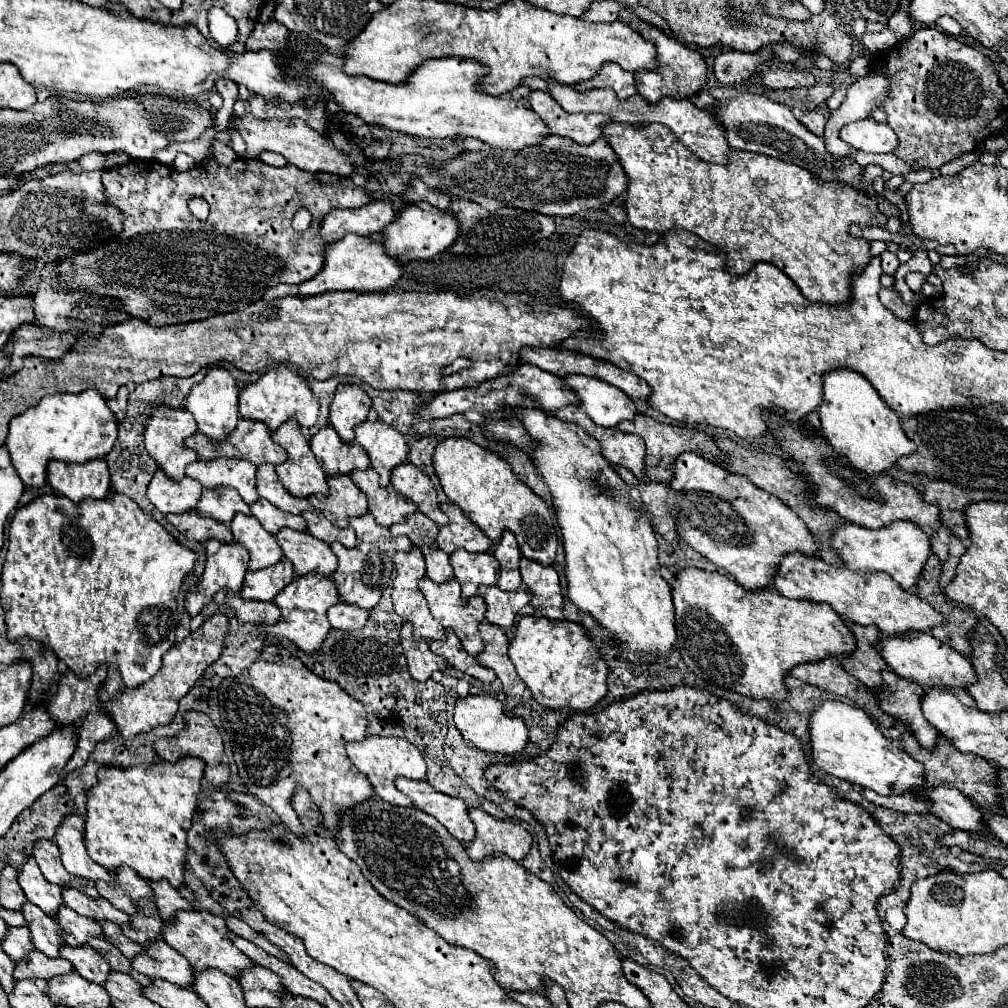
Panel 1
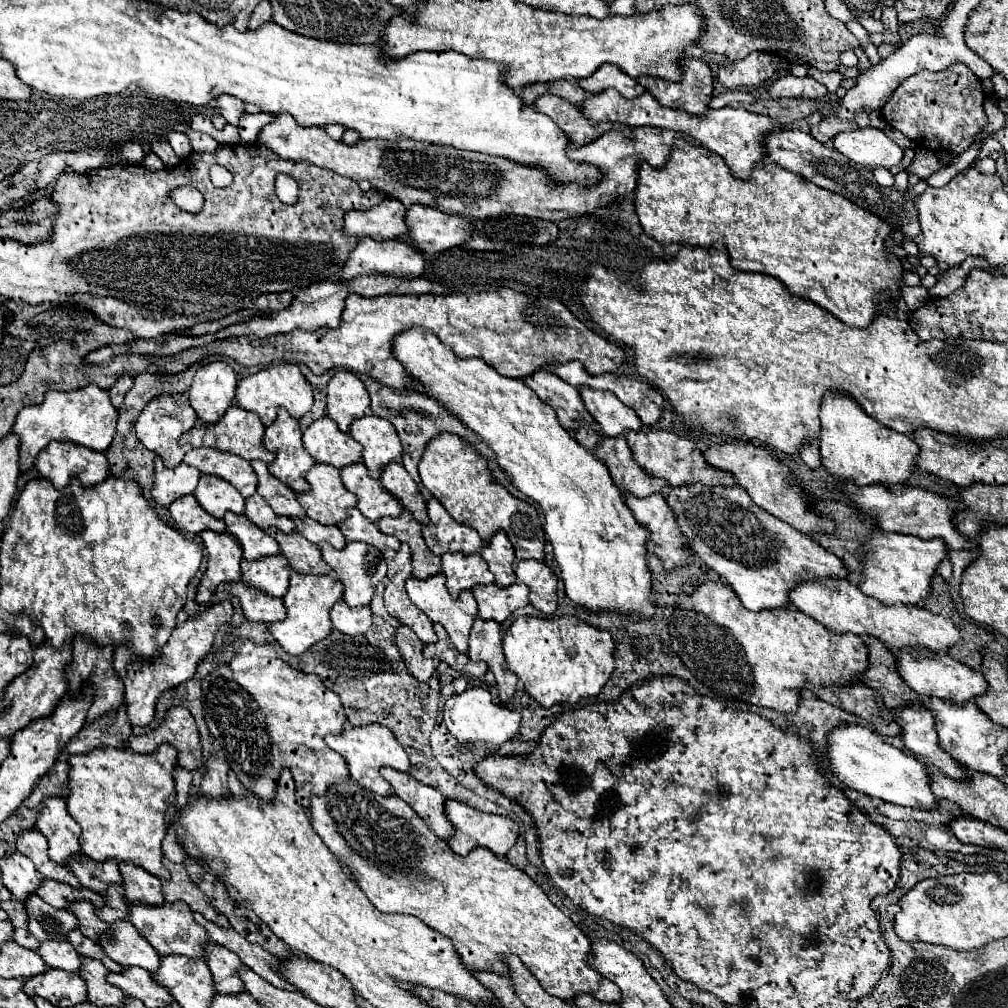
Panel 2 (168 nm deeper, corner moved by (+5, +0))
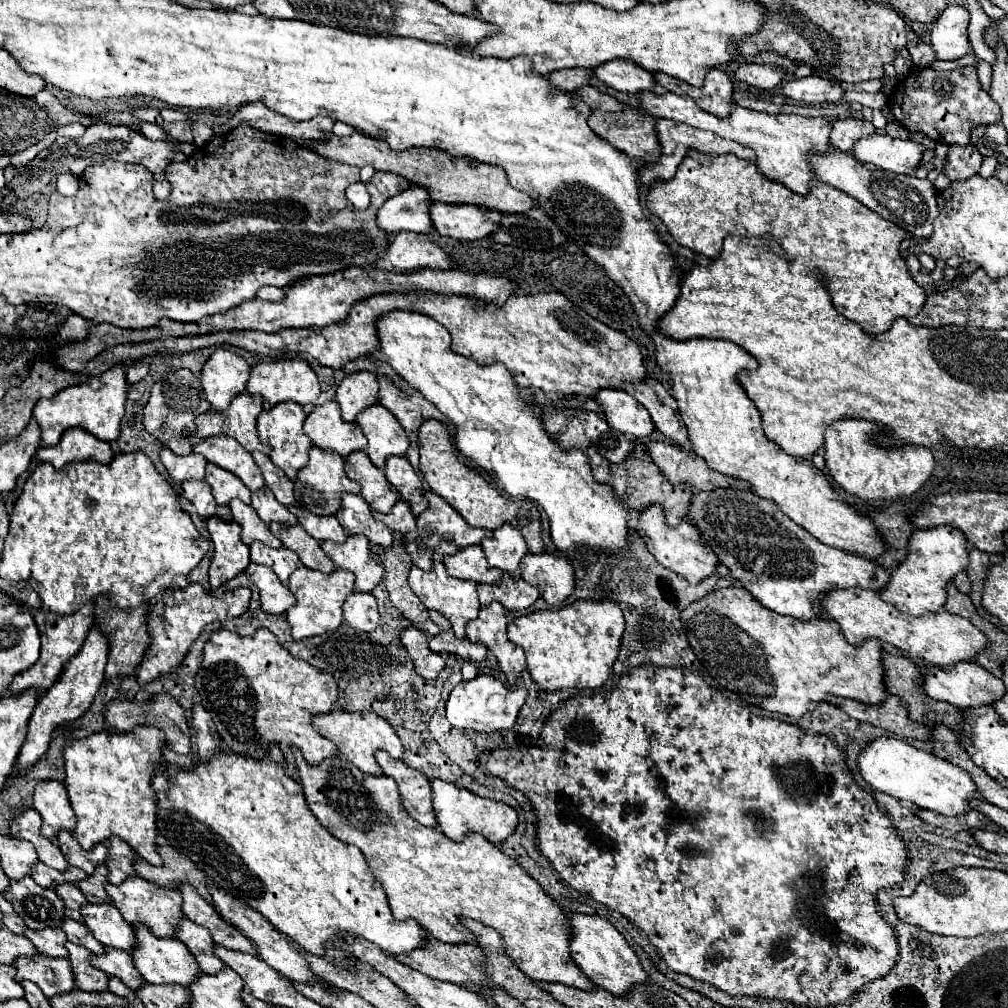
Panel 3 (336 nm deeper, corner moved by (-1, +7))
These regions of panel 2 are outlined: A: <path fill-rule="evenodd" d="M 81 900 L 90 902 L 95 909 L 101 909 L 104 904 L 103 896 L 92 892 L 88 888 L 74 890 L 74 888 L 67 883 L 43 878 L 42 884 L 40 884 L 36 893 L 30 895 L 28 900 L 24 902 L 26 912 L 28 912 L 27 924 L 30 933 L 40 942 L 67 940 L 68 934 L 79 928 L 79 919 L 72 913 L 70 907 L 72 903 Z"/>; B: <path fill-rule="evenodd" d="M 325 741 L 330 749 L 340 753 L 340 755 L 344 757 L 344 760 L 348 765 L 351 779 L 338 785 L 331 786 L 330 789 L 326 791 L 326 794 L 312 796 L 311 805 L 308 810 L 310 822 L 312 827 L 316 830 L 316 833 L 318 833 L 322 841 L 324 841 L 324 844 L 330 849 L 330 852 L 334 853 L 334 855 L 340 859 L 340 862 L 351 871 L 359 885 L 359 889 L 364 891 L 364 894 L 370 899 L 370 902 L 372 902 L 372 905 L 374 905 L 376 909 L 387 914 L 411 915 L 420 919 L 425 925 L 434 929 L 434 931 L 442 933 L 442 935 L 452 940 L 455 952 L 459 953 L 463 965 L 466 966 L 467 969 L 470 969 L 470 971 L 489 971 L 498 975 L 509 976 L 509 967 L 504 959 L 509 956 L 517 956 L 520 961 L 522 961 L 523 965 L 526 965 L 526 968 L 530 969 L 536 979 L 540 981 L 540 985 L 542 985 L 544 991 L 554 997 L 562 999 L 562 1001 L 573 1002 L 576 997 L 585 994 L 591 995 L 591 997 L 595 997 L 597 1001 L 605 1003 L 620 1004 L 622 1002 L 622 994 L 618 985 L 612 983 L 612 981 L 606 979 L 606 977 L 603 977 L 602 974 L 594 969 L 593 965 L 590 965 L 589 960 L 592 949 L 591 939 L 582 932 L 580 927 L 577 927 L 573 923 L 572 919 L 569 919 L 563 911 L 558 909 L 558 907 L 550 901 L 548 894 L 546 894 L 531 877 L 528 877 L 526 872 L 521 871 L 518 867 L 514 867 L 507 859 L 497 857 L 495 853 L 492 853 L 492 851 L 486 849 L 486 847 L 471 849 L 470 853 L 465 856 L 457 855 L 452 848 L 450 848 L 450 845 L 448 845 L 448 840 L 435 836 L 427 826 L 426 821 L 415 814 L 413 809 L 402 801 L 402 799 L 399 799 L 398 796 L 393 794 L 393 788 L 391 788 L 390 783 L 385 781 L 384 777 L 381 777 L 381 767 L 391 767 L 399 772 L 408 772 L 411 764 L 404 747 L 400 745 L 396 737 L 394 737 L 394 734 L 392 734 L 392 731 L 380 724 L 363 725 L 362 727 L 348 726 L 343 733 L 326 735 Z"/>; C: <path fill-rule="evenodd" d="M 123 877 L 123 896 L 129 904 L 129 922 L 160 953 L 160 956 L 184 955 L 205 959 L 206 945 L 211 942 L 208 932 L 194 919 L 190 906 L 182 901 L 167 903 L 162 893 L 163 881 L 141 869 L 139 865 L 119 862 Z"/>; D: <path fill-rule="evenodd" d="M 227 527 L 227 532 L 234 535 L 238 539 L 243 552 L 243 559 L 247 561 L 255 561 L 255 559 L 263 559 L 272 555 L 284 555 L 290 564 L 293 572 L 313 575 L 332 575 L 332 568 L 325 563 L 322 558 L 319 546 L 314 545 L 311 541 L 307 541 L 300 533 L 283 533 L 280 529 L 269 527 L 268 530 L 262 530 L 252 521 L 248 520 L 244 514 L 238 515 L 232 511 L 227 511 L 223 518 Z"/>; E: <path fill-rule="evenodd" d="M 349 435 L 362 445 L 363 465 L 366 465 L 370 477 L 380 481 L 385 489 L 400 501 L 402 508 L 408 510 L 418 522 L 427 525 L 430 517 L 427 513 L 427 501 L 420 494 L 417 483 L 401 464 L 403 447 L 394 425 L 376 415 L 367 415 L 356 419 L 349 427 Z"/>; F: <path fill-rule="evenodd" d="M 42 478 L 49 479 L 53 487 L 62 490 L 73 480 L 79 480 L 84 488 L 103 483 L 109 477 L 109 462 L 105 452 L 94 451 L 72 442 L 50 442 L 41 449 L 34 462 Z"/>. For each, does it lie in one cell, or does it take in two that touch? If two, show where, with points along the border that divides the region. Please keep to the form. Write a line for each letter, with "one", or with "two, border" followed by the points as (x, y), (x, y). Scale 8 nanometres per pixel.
A: two, border (35, 893), (53, 906), (69, 910)
B: two, border (351, 779), (376, 794), (383, 796), (393, 794)
C: two, border (164, 901), (157, 906), (141, 902), (129, 904)
D: two, border (267, 530), (277, 543), (281, 553)
E: two, border (400, 462), (390, 462), (382, 470), (379, 479)
F: one

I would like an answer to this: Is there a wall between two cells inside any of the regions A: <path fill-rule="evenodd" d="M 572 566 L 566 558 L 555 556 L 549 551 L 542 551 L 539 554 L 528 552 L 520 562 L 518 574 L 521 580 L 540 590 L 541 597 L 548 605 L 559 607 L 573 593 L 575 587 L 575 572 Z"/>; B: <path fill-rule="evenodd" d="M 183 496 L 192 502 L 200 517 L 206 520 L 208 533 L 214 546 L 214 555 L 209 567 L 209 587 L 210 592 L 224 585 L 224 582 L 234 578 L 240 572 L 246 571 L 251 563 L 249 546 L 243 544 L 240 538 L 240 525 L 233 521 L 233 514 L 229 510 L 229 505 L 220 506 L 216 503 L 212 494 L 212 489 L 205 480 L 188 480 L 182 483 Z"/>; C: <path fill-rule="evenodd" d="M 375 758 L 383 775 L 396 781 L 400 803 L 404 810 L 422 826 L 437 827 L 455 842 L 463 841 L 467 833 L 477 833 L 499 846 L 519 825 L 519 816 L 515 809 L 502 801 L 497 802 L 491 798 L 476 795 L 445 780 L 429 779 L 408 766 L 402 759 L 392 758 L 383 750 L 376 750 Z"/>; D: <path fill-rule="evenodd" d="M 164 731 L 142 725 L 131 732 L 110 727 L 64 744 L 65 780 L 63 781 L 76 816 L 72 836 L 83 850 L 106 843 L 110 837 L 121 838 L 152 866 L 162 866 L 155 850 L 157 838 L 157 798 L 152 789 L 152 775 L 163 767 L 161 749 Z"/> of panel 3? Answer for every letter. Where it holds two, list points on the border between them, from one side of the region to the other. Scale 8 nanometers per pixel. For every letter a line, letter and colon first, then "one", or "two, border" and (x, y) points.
A: one
B: two, border (206, 521), (212, 515), (232, 521)
C: two, border (430, 779), (432, 808), (437, 826)
D: one

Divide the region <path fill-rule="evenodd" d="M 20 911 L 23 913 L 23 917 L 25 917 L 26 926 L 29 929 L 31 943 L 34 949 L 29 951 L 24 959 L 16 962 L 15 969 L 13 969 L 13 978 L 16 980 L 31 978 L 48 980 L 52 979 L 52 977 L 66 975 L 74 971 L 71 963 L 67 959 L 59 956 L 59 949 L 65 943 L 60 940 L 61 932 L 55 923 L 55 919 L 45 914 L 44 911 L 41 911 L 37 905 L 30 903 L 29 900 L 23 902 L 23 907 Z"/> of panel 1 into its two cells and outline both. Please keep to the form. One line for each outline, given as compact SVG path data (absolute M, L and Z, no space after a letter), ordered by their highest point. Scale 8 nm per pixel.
M25 900L20 909L25 917L26 926L30 932L30 939L35 950L41 951L51 958L59 956L59 949L65 943L60 940L60 928L52 916L45 914L37 905Z
M39 950L29 951L24 959L16 962L13 969L13 978L16 980L22 979L52 979L59 975L71 973L74 969L67 959L61 956L57 958L47 957Z

